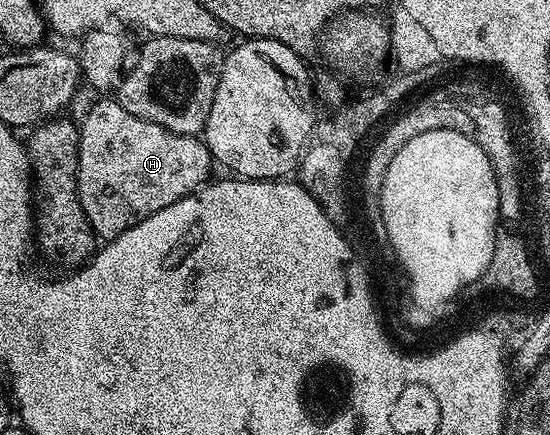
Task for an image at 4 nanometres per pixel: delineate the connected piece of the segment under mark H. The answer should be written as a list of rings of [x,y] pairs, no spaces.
[[[117,99],[99,101],[77,125],[79,131],[79,154],[77,155],[77,191],[81,211],[85,211],[85,219],[89,219],[91,229],[96,238],[104,242],[117,239],[125,231],[129,231],[141,219],[149,219],[149,215],[157,215],[169,203],[177,203],[177,199],[185,199],[190,193],[196,193],[201,186],[212,180],[211,165],[213,158],[207,149],[206,141],[189,133],[174,133],[157,123],[149,123],[137,119],[137,115],[129,115],[125,107]]]

